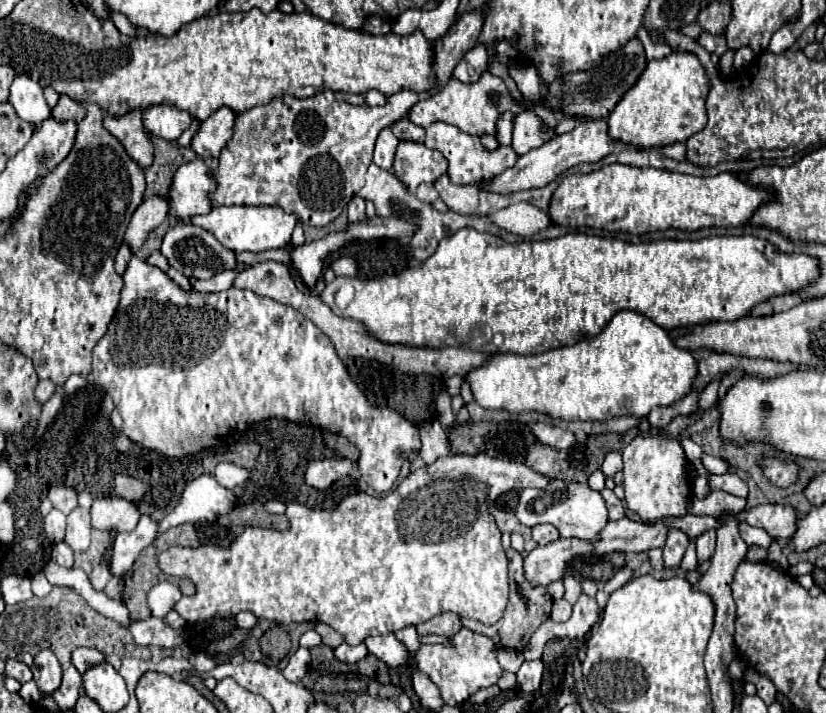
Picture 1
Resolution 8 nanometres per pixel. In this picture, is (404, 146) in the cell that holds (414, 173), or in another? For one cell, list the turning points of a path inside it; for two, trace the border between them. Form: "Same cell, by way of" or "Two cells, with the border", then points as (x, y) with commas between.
Same cell, by way of (417, 160)

